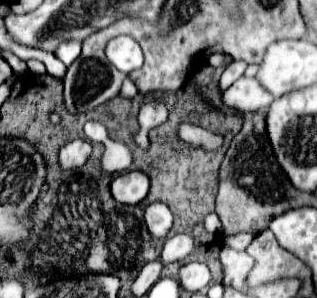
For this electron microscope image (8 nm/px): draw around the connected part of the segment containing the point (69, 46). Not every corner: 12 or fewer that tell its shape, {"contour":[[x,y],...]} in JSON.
{"contour":[[77,40],[61,42],[55,56],[69,66],[81,50]]}

